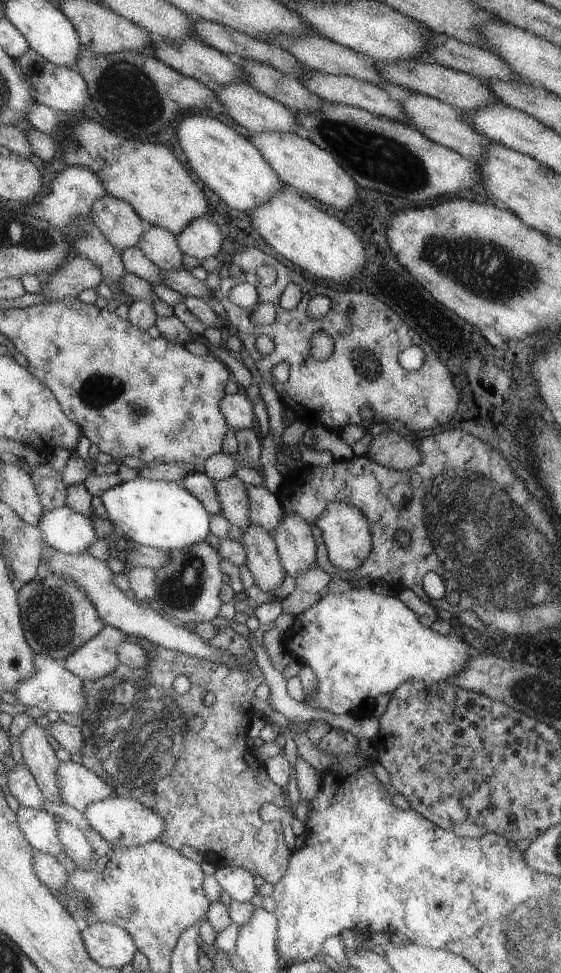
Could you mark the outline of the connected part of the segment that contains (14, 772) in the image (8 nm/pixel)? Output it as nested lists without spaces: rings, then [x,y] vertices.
[[[15,764],[4,774],[7,778],[9,794],[19,803],[19,807],[44,811],[43,796],[25,764]]]

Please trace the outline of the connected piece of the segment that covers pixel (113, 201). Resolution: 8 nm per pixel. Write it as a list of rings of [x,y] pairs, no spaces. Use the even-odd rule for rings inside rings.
[[[105,194],[90,208],[90,221],[119,252],[138,248],[139,236],[149,228],[127,202]]]

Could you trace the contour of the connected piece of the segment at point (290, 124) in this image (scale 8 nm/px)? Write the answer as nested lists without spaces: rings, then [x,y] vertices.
[[[231,82],[227,86],[223,86],[223,90],[216,92],[217,101],[227,110],[227,114],[239,125],[245,128],[247,132],[259,134],[261,132],[283,132],[295,134],[301,132],[299,124],[297,124],[297,116],[294,111],[285,108],[276,102],[267,98],[263,94],[256,92],[246,82]]]

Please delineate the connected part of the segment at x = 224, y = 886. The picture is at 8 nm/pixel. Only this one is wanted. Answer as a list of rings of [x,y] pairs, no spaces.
[[[220,866],[215,869],[213,878],[219,883],[220,889],[236,902],[247,902],[255,895],[256,888],[253,875],[245,868],[233,866]]]

